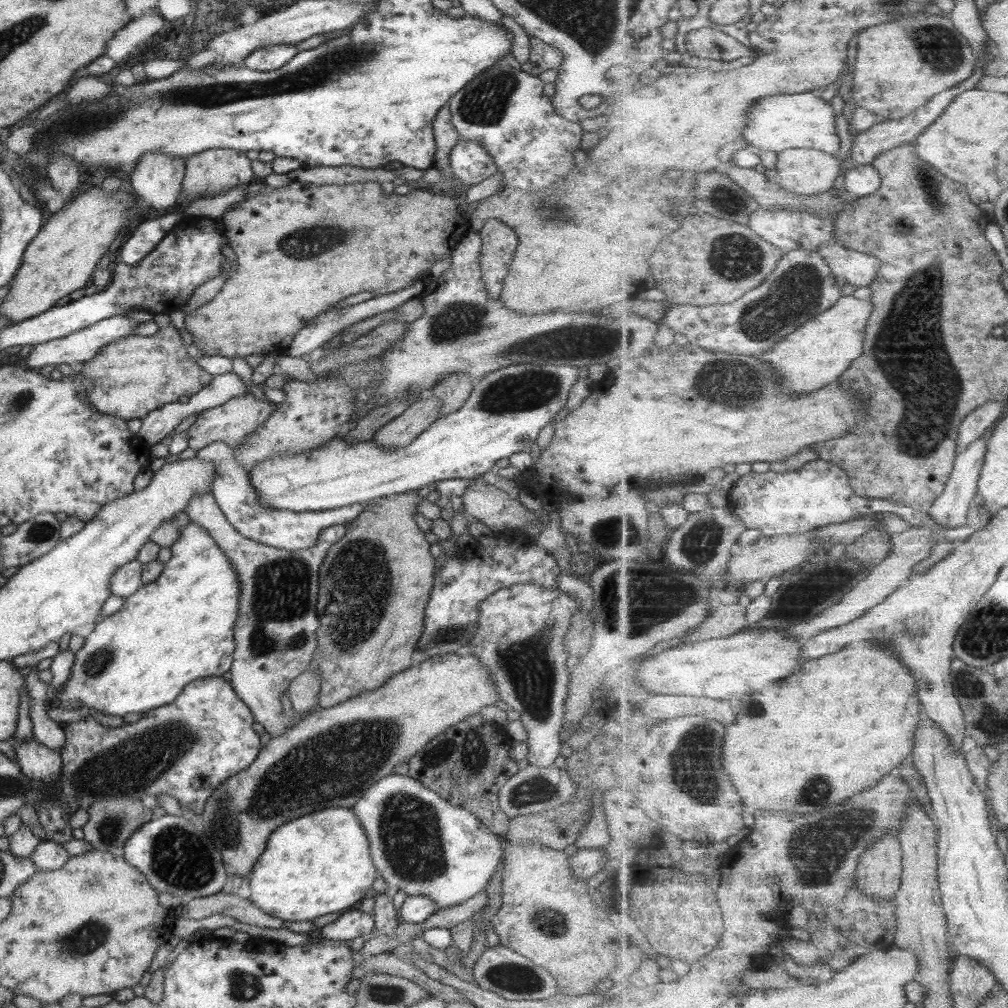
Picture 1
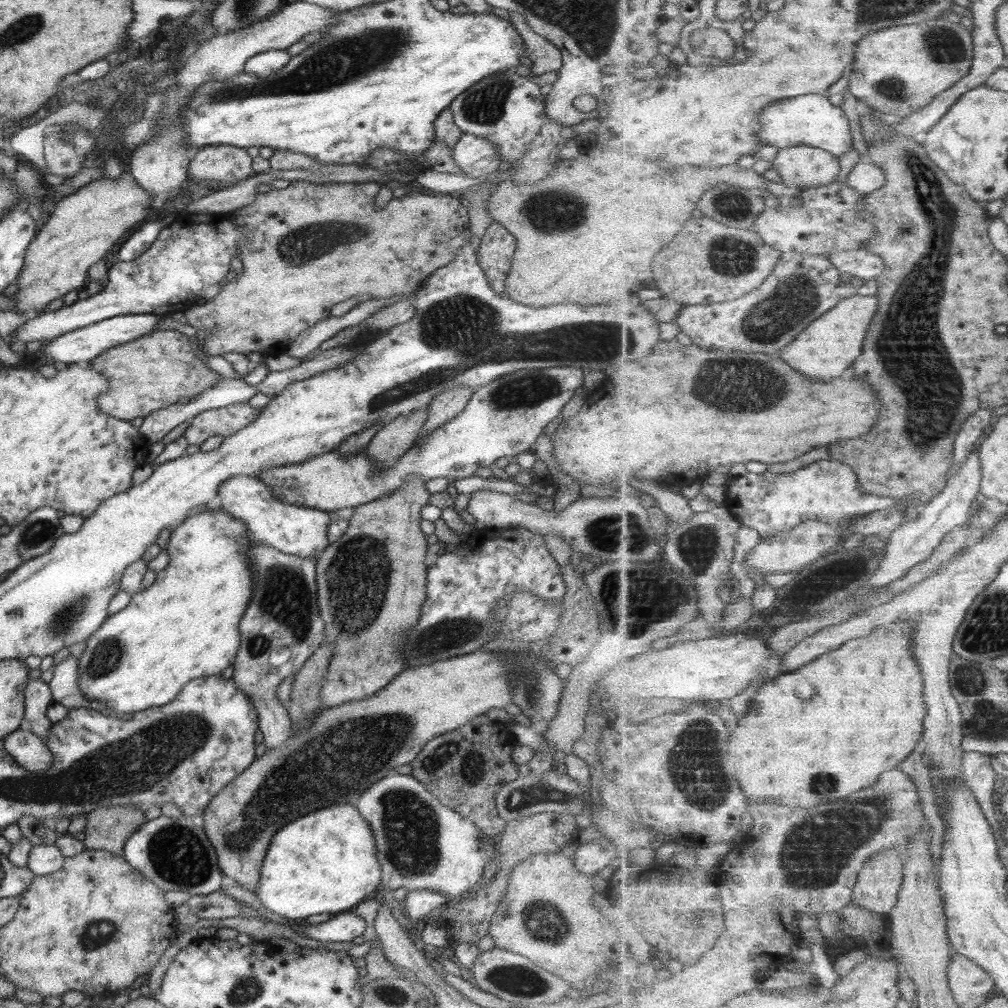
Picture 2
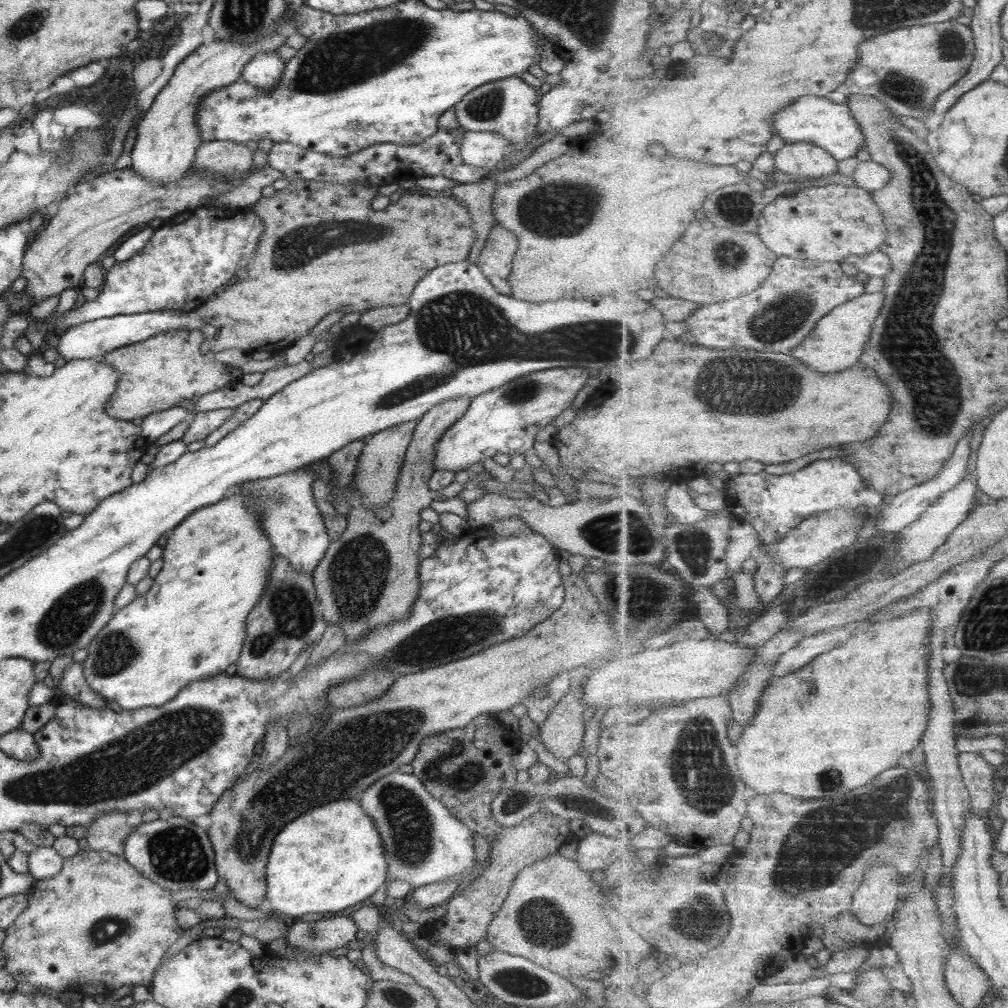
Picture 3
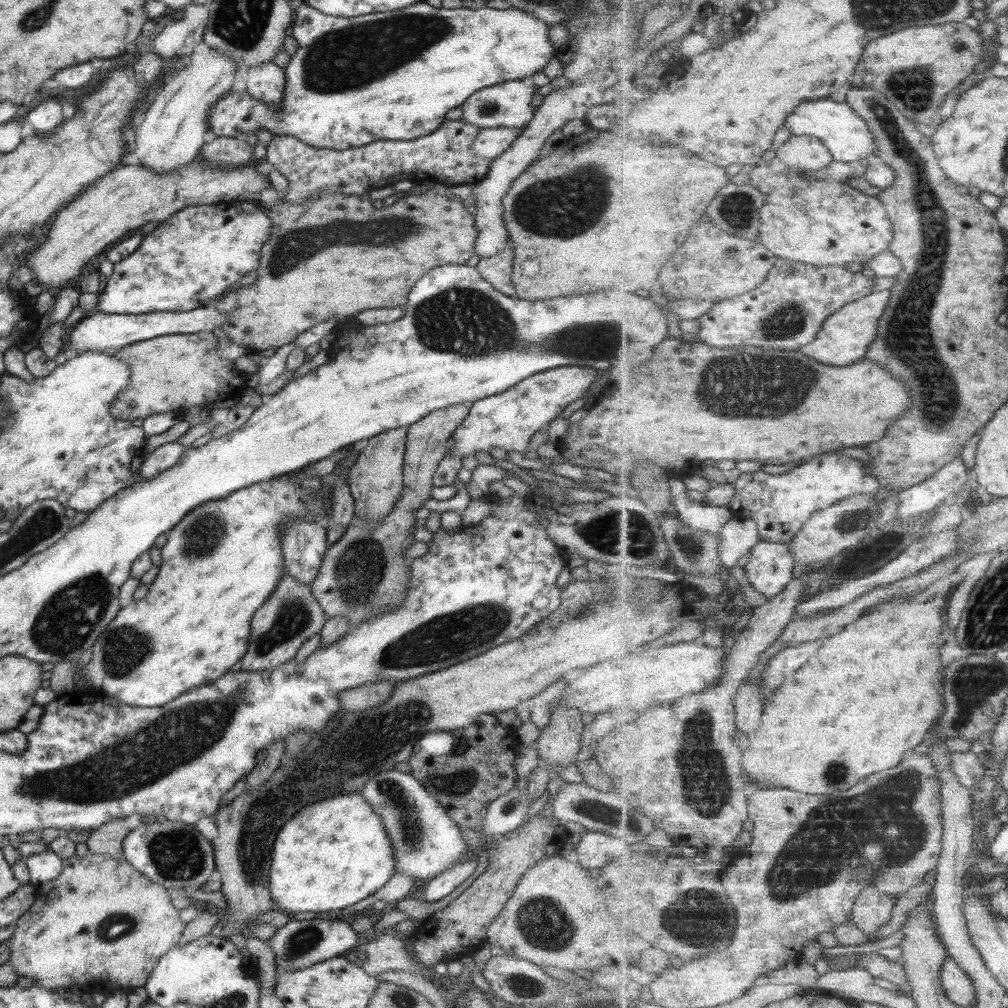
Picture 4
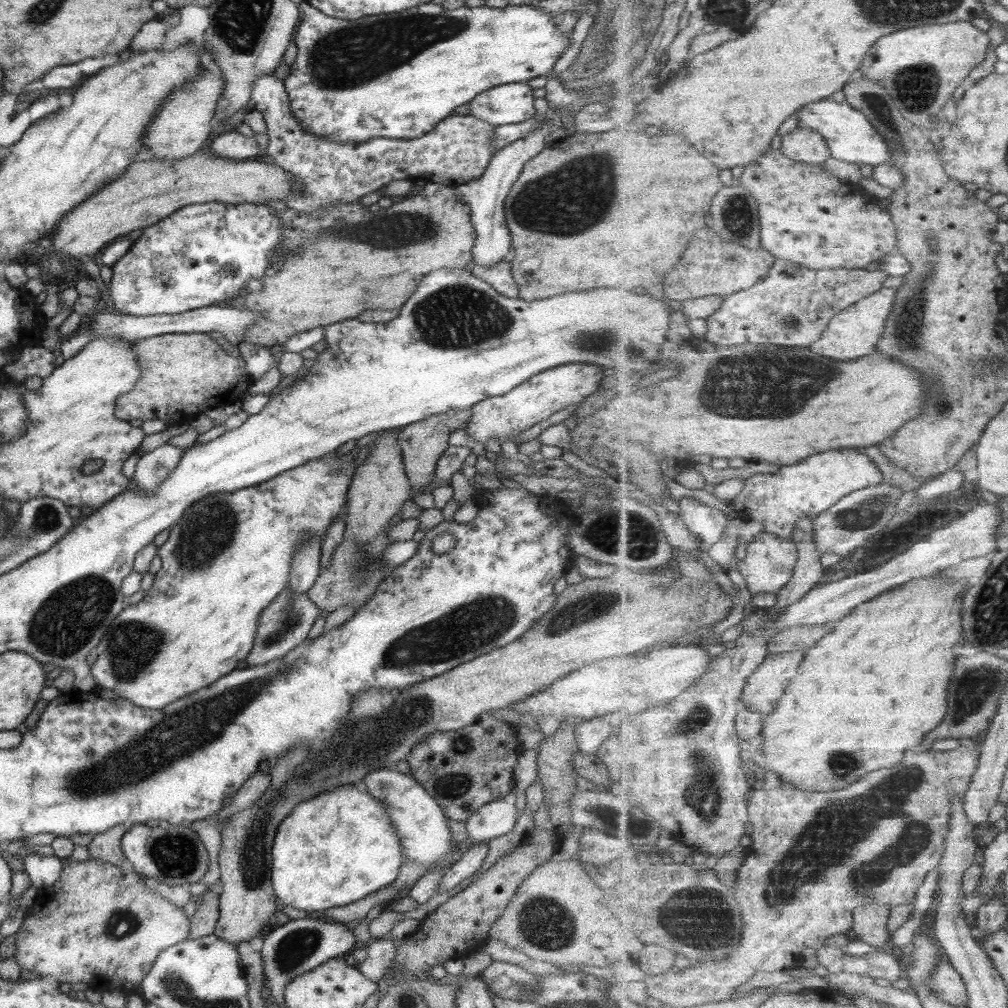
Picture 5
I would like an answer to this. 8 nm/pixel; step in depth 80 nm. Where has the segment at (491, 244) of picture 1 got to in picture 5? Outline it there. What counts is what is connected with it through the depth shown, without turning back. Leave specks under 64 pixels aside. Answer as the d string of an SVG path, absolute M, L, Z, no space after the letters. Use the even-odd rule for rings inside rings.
M509 259L503 260L493 266L475 266L472 275L485 281L495 292L505 298L518 298L517 283L510 272Z

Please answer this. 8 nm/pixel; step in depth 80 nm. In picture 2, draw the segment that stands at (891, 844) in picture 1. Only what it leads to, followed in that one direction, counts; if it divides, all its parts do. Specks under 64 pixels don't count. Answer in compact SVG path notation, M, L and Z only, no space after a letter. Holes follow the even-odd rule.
M896 850L872 856L860 870L852 901L877 915L890 915L899 901L905 860Z

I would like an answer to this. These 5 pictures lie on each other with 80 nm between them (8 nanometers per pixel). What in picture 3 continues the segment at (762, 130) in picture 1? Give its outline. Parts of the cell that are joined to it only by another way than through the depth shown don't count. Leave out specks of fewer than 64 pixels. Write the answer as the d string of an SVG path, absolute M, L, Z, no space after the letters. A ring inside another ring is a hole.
M805 95L797 99L787 108L773 115L774 134L783 138L785 144L796 142L810 142L822 146L827 152L832 153L837 160L847 160L855 158L861 148L866 148L866 138L862 131L861 125L857 122L856 117L852 115L850 106L847 102L837 104L823 96Z

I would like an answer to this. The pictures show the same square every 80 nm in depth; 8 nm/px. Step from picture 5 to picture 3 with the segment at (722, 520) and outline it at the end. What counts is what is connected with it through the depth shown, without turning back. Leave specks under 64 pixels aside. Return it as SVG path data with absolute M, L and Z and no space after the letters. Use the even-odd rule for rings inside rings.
M673 483L665 495L665 502L673 520L679 523L698 524L710 518L710 511L704 511L695 499L689 496L687 487L687 483Z

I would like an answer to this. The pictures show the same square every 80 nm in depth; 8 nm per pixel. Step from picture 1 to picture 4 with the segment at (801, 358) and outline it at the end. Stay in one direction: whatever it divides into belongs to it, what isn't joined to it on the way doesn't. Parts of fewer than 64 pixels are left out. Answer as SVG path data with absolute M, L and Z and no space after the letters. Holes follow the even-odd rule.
M882 289L846 304L835 314L829 316L821 329L821 336L817 336L817 340L809 344L809 348L803 348L803 352L807 356L813 356L815 360L821 360L823 364L833 364L833 366L837 364L847 366L847 364L861 360L867 354L867 348L871 346L871 342L878 337L878 324L888 308L887 302L890 301L891 296L890 289Z

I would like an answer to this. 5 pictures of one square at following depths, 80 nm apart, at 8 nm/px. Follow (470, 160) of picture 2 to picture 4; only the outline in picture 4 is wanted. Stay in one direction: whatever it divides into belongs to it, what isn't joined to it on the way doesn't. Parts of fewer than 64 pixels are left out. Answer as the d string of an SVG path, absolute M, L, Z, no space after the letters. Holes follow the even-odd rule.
M505 127L482 128L470 147L478 157L490 161L497 158L497 155L500 155L519 133L519 129Z

